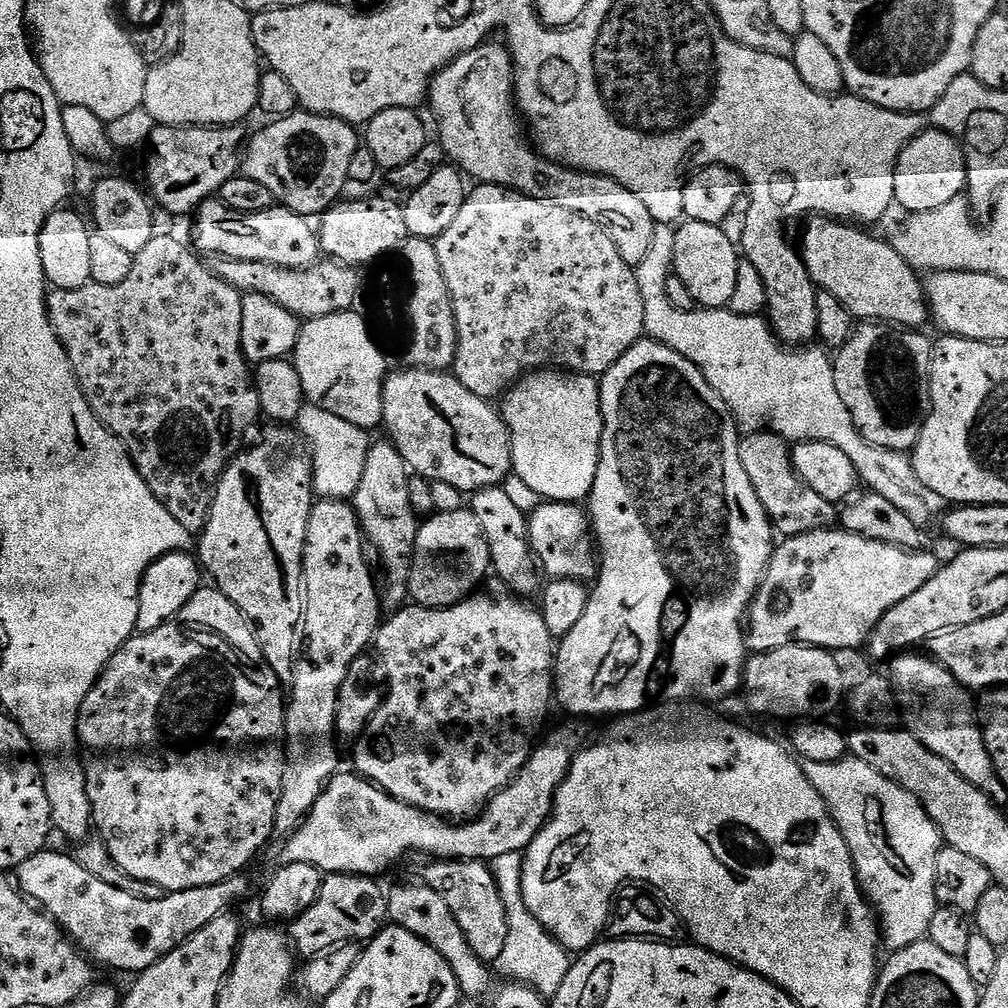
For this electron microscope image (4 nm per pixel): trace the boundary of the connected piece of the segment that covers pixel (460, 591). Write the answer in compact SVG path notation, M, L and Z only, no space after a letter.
M465 507L453 512L436 512L427 517L418 530L412 576L408 580L411 599L427 608L456 604L477 591L478 585L489 575L491 563L492 550L486 542L486 534L482 534L482 526L471 510Z

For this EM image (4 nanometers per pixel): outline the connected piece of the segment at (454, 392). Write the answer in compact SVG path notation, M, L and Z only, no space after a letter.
M408 368L403 371L393 371L384 381L382 424L385 429L388 427L387 439L395 444L409 469L415 475L425 476L427 480L458 486L458 490L466 494L503 485L504 479L511 477L514 472L512 435L504 425L503 415L497 409L495 412L489 401L478 398L478 394L470 394L470 390L466 390L466 386L462 386L462 382L447 371L427 368Z

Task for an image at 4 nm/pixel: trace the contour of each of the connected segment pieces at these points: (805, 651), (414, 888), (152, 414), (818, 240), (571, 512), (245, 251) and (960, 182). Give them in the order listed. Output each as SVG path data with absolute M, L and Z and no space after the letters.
M787 644L786 646L782 646L781 648L775 648L774 650L770 650L769 652L757 652L755 654L749 655L747 661L746 661L746 665L744 667L744 682L742 685L742 696L745 696L746 699L748 699L748 704L750 707L753 708L754 711L756 712L761 712L762 715L764 716L800 716L800 717L796 717L796 718L828 718L831 716L828 716L831 714L832 711L835 710L836 707L839 706L840 704L840 699L843 698L845 699L846 696L846 688L845 688L845 692L844 692L844 672L842 669L840 669L840 664L838 661L835 660L833 655L833 653L831 651L829 651L829 649L826 648L813 648L811 644Z
M423 882L400 884L393 892L387 893L387 898L388 920L395 927L410 930L410 934L418 934L418 938L438 950L438 954L446 958L450 970L454 970L454 978L465 997L484 996L491 990L492 972L488 969L491 967L480 960L478 954L474 954L462 926L458 926L454 914L450 914L450 906L446 906L446 901L442 899L442 894L438 894L438 890Z
M157 234L150 242L146 242L146 246L142 246L140 252L135 253L130 278L126 278L126 282L118 282L118 286L102 286L93 282L78 290L58 288L49 291L48 316L51 317L52 325L60 340L63 341L64 348L68 351L68 357L71 358L76 371L76 377L79 378L80 385L96 417L125 444L129 454L132 455L132 460L136 463L136 468L142 474L146 486L150 486L150 490L162 501L166 510L170 510L170 514L174 518L178 518L178 522L182 522L182 526L186 526L188 532L199 534L204 531L208 521L216 483L233 457L241 451L242 445L245 443L245 441L243 442L244 435L251 430L252 423L256 419L261 419L262 411L256 389L254 368L244 357L242 350L242 302L244 296L229 280L218 275L211 267L207 268L199 260L201 257L191 247L189 248L176 236Z
M817 214L805 224L808 225L804 228L800 244L798 240L798 251L819 291L834 294L834 298L838 298L860 322L879 322L913 330L923 329L923 324L929 323L930 309L925 285L916 269L909 266L906 258L902 258L902 254L898 254L896 247L887 239L879 240L863 227L853 226L843 220L833 220L830 216Z
M540 502L528 516L528 543L545 577L595 581L598 575L598 545L589 513L579 503Z
M213 198L205 200L196 209L194 219L197 244L195 247L201 253L213 252L216 258L270 262L279 268L311 268L322 256L317 225L309 217L300 216L283 206L243 212L232 210L218 198Z
M922 130L913 140L909 140L907 146L896 163L894 174L894 194L896 204L905 208L905 213L925 212L926 210L938 210L938 206L946 206L954 197L961 195L968 186L968 158L964 155L961 141L939 130Z

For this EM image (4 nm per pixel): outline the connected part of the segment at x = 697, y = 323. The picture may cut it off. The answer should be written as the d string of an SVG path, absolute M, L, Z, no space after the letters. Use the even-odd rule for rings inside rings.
M657 224L654 230L654 243L650 245L650 251L642 262L635 265L638 288L642 290L644 302L644 330L649 340L657 340L659 344L670 346L676 352L684 352L698 370L714 386L714 390L726 402L726 406L732 411L732 417L737 425L745 433L750 432L776 432L789 442L826 442L830 446L838 446L846 458L854 466L861 485L865 484L868 492L876 492L886 502L891 502L910 518L910 522L921 526L928 526L931 520L939 521L946 512L946 501L942 494L934 494L926 482L918 478L911 459L905 453L886 450L882 446L874 446L862 438L850 410L846 410L846 402L838 395L838 386L834 382L834 360L823 347L820 346L785 346L780 337L772 330L771 323L763 315L743 316L734 314L728 308L701 308L699 306L691 312L678 310L674 302L668 300L666 294L666 282L670 275L670 265L674 254L675 231L667 224ZM824 384L824 428L815 432L816 419L820 416L820 388Z

